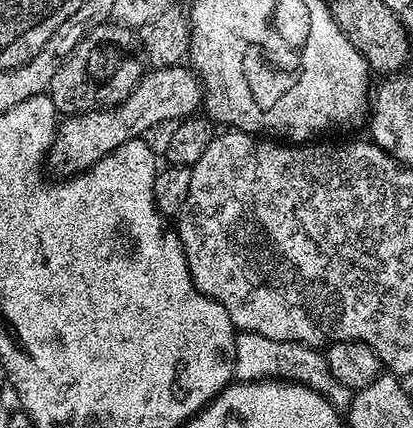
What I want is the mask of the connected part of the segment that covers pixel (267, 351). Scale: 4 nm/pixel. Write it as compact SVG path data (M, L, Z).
M250 331L240 332L235 341L233 374L243 383L258 381L303 383L315 393L322 395L332 407L338 409L348 408L354 396L354 392L339 385L339 381L331 377L331 369L327 369L327 361L318 348L305 347L302 343L291 341L271 341L271 337L259 337L259 333Z

